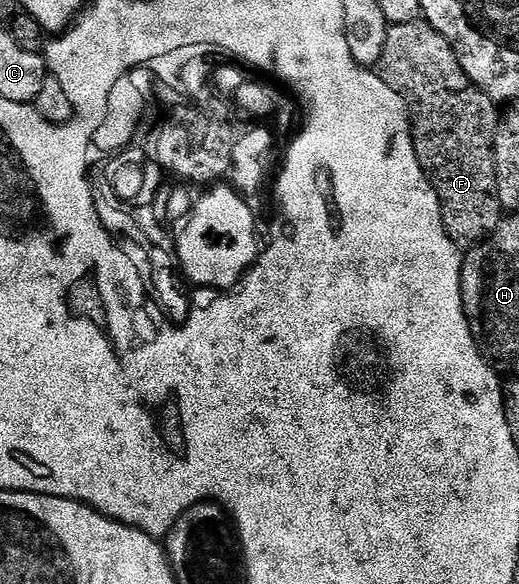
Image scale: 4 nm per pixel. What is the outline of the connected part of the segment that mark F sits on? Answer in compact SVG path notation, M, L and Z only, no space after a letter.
M424 20L399 24L398 26L390 26L387 32L387 44L383 44L383 56L379 63L379 73L381 79L405 101L405 108L409 111L413 147L417 153L418 160L421 161L422 166L425 167L433 185L437 187L437 195L441 201L441 215L443 216L443 224L445 225L447 236L461 248L477 245L477 243L482 242L483 239L493 233L493 230L499 225L503 217L499 192L495 188L495 160L493 159L493 130L496 128L499 119L498 107L495 105L493 99L488 98L488 96L486 96L478 86L474 86L470 78L465 75L457 59L457 53L453 51L451 44L447 44L447 40L443 36L439 36L439 32L435 32L435 28L431 28L429 23Z

